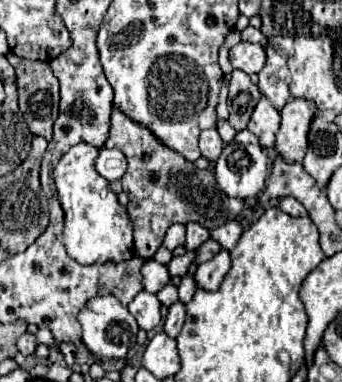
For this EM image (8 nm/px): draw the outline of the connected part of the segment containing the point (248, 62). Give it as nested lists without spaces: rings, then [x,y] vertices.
[[[239,42],[229,50],[229,62],[233,68],[243,70],[245,74],[255,74],[265,66],[265,48],[263,44]]]

